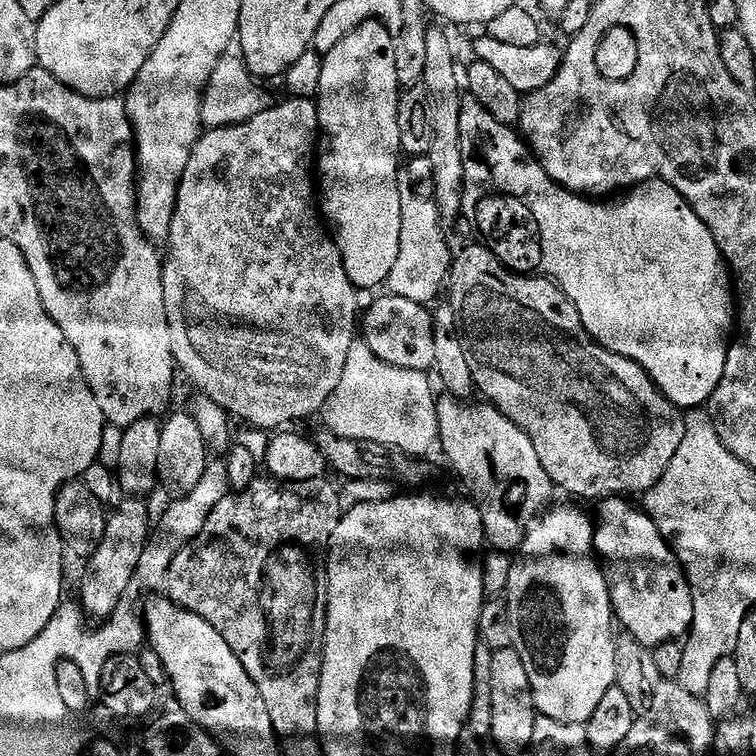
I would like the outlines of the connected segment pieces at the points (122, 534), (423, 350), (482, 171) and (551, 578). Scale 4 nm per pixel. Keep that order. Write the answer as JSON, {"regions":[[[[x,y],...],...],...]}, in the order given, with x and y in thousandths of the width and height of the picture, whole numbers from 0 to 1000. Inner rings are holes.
{"regions":[[[[167,659],[144,681],[140,706],[136,708],[130,728],[116,738],[116,749],[106,772],[103,798],[123,821],[136,823],[148,815],[156,800],[171,787],[169,778],[172,783],[176,776],[183,745],[201,701],[190,665],[193,664],[183,659]]],[[[507,389],[492,403],[485,403],[479,418],[479,450],[495,463],[505,479],[532,489],[553,489],[566,492],[575,488],[574,474],[574,426],[573,414],[553,399],[542,399],[542,394],[526,394],[517,389]]],[[[623,124],[615,126],[608,134],[608,155],[606,156],[606,172],[611,177],[611,220],[614,221],[614,278],[612,290],[620,291],[635,306],[634,316],[651,332],[669,353],[679,360],[689,362],[708,362],[730,370],[741,377],[742,384],[759,399],[770,426],[775,431],[779,444],[799,460],[806,460],[812,468],[833,474],[873,513],[873,520],[888,534],[901,542],[921,542],[935,536],[937,529],[944,521],[944,516],[955,505],[955,489],[960,489],[960,474],[963,472],[963,456],[971,444],[971,425],[976,418],[976,403],[971,396],[971,370],[966,364],[966,356],[958,347],[947,316],[942,313],[942,306],[923,288],[923,283],[878,238],[856,238],[853,243],[844,243],[829,257],[819,262],[795,267],[783,262],[753,254],[722,230],[714,213],[704,204],[704,197],[690,184],[689,176],[681,168],[665,164],[638,135],[632,135]]],[[[734,672],[721,676],[718,681],[700,693],[698,702],[693,706],[693,714],[687,722],[685,734],[677,741],[677,753],[675,754],[673,772],[669,782],[669,798],[679,840],[677,856],[690,870],[690,881],[696,881],[696,892],[701,897],[704,922],[709,930],[710,943],[722,950],[738,950],[738,955],[759,955],[761,958],[776,959],[778,952],[786,944],[786,939],[791,939],[791,929],[796,929],[802,913],[815,909],[816,832],[812,829],[812,811],[807,780],[804,779],[804,763],[800,762],[795,742],[790,739],[788,734],[788,700],[784,684],[782,681],[778,684],[775,679],[766,677],[762,672]]]]}

